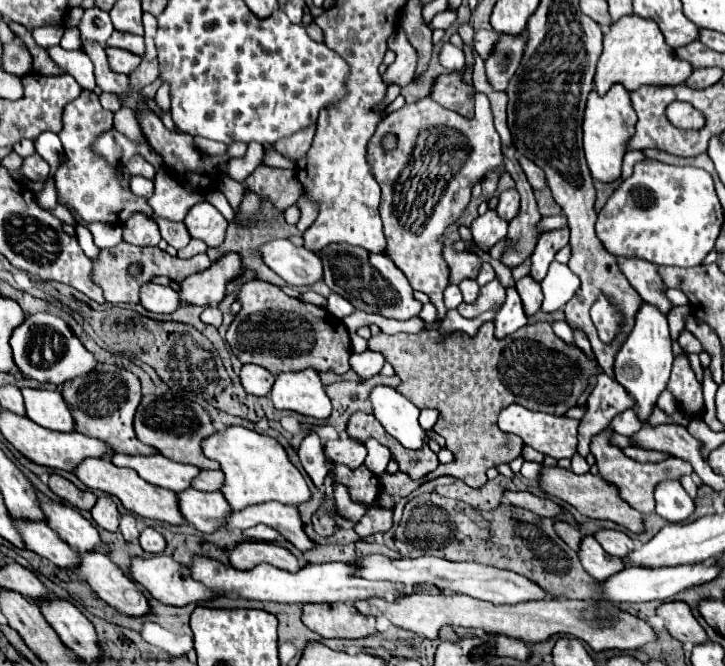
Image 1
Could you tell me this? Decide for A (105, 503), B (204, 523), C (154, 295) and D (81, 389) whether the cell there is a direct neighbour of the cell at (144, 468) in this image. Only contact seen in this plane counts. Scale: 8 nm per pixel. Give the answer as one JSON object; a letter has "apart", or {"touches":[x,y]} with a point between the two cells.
{"A":"apart","B":{"touches":[184,490]},"C":"apart","D":{"touches":[136,455]}}

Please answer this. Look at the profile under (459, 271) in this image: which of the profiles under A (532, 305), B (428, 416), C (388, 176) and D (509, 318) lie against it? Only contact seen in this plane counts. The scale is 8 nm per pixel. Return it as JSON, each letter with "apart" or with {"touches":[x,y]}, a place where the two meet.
{"A":"apart","B":"apart","C":{"touches":[446,264]},"D":"apart"}

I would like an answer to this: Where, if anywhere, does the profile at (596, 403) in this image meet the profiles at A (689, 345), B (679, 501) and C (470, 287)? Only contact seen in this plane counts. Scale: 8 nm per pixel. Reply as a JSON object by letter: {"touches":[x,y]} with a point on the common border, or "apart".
{"A":"apart","B":"apart","C":"apart"}

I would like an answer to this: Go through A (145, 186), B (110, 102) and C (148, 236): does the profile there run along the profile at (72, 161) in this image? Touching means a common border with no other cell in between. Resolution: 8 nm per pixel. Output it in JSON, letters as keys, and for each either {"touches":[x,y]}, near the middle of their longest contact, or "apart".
{"A":{"touches":[137,194]},"B":{"touches":[102,106]},"C":{"touches":[137,211]}}

